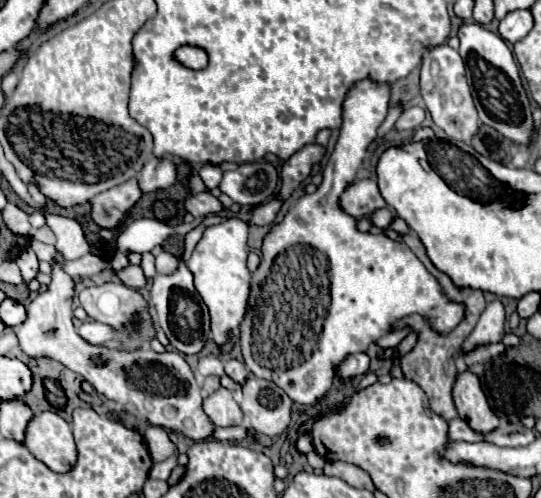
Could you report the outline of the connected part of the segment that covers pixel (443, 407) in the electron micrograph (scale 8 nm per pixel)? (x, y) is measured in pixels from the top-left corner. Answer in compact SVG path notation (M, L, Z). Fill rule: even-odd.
M416 233L402 235L402 239L404 239L404 243L412 249L412 253L424 263L424 267L438 279L438 283L440 283L444 295L446 295L450 301L454 301L454 303L464 303L464 309L466 309L466 311L464 311L464 319L460 321L460 325L458 325L456 329L452 329L450 333L446 333L446 335L442 335L442 333L438 333L436 329L432 329L432 327L430 327L430 321L428 321L426 317L418 315L418 313L416 313L416 315L408 315L408 317L404 317L402 321L398 321L398 323L394 325L394 329L400 329L400 327L404 327L404 325L410 325L414 331L420 333L416 347L414 347L410 353L406 353L406 355L402 357L402 371L404 371L404 377L410 379L410 381L414 381L414 383L418 383L418 385L426 391L426 395L428 395L428 399L430 399L430 409L432 409L436 415L440 415L442 419L450 421L450 419L458 417L456 407L454 407L454 401L452 401L452 383L456 381L456 375L458 375L456 365L454 365L454 357L456 357L456 353L460 351L464 339L472 333L472 329L474 329L474 325L476 325L480 313L482 313L484 307L486 307L486 301L484 301L482 291L476 291L476 289L458 289L458 287L454 287L454 283L450 281L450 277L448 277L446 273L438 271L438 269L432 265L432 261L430 261L428 255L426 255L426 249L424 249L424 245L422 245L422 241L418 239Z

